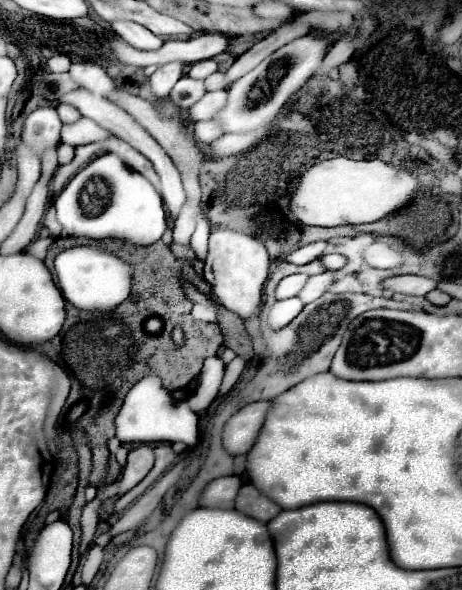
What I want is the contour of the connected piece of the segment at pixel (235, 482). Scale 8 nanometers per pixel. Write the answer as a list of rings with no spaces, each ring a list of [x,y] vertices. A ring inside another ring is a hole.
[[[219,477],[203,489],[199,495],[199,507],[211,507],[211,509],[233,509],[235,497],[241,489],[239,477]]]

